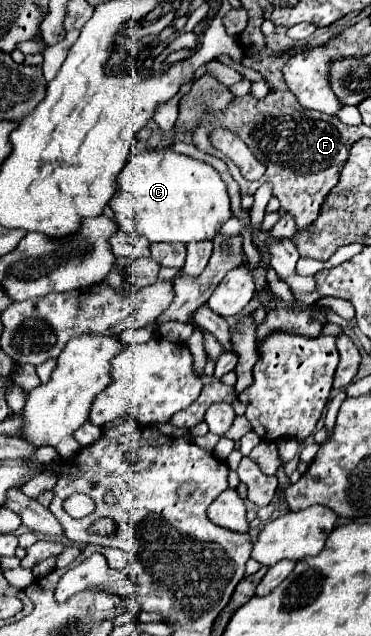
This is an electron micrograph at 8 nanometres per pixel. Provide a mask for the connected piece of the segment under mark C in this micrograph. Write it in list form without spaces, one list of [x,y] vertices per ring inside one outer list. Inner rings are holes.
[[[168,149],[134,155],[117,178],[118,191],[109,203],[126,233],[144,235],[150,243],[192,243],[212,239],[232,217],[226,183],[220,173],[198,159]]]

